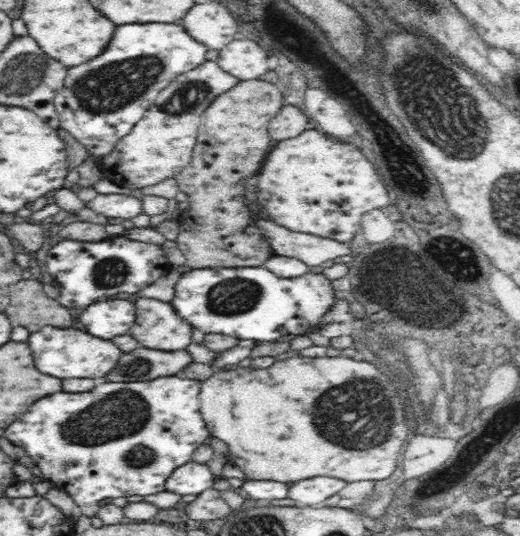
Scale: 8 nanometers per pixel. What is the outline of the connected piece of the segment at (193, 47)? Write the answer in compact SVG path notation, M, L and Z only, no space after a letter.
M177 23L117 26L117 36L101 60L66 68L65 84L54 97L59 128L75 136L94 158L109 154L113 144L143 118L163 88L175 76L201 66L207 52L207 46L193 40Z

